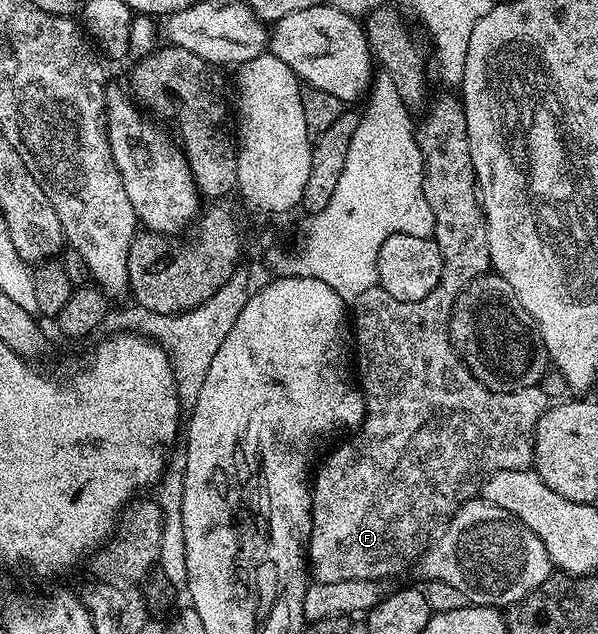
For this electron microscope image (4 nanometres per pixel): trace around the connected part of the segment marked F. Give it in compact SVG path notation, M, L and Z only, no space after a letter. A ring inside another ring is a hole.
M447 95L439 99L423 115L423 120L418 120L415 127L415 140L423 154L423 192L425 201L429 201L429 209L433 209L435 218L434 241L441 249L441 277L429 293L429 297L421 297L421 301L397 301L397 297L389 297L385 289L378 285L365 289L361 297L353 301L353 359L359 363L359 379L357 375L357 386L363 392L363 400L367 406L367 412L363 418L363 424L357 429L356 437L352 443L343 443L323 463L319 476L314 476L311 483L311 540L307 543L305 552L309 560L309 575L316 583L332 583L333 581L353 581L354 579L374 579L384 581L391 579L394 575L403 575L407 570L412 570L413 564L423 554L432 534L431 526L444 517L455 514L456 509L463 503L469 502L480 494L483 480L492 475L494 471L526 471L532 466L535 457L535 430L537 421L547 412L549 400L548 392L542 386L526 387L516 391L490 391L485 384L477 381L477 377L463 363L463 358L455 352L451 344L451 334L447 332L447 326L451 320L451 310L462 293L463 288L471 283L479 275L488 274L491 267L489 257L489 237L487 226L483 216L483 207L479 204L479 192L475 189L475 170L473 161L469 157L469 137L465 129L465 113L463 104L458 98Z

